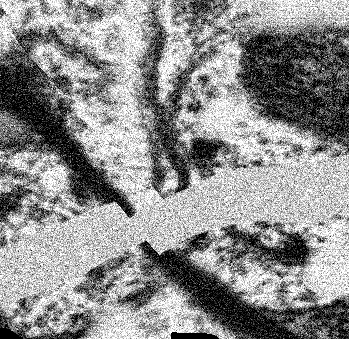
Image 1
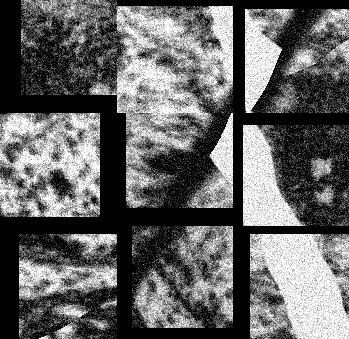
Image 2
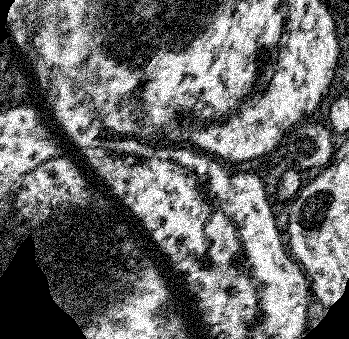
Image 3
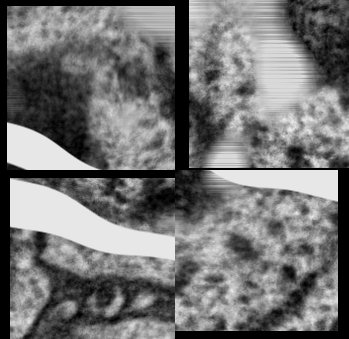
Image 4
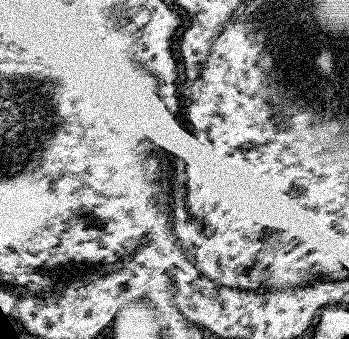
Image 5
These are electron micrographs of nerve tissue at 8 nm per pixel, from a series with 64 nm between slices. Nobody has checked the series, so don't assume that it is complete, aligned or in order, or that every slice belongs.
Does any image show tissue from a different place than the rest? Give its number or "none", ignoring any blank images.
none

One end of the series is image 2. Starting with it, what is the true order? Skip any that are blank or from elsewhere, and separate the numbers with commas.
2, 5, 4, 1, 3

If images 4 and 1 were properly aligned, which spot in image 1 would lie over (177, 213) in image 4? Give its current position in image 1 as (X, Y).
(29, 146)

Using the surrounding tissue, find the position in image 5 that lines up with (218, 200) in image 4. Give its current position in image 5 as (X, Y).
(319, 119)

